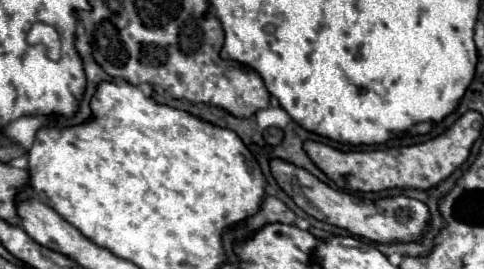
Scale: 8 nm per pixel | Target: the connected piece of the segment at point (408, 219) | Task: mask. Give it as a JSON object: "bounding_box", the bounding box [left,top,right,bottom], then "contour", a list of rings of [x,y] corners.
{"bounding_box":[270,158,428,244],"contour":[[[272,158],[270,160],[272,176],[276,178],[278,186],[310,216],[316,220],[334,224],[338,228],[346,228],[354,236],[360,236],[364,240],[380,242],[380,244],[392,244],[392,242],[406,242],[406,240],[418,240],[424,232],[426,220],[428,220],[428,208],[420,200],[408,198],[408,196],[386,196],[380,200],[358,200],[352,194],[340,192],[330,188],[328,184],[320,182],[316,176],[306,172],[300,166],[294,166],[286,160]]]}

